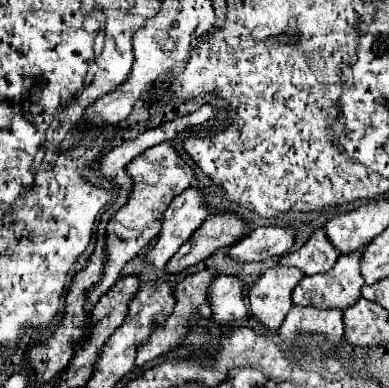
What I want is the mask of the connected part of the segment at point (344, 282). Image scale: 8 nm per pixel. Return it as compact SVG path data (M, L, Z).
M365 247L357 251L357 255L341 255L333 269L321 275L303 277L293 291L295 305L313 305L319 309L347 309L351 307L359 295L365 281L361 279L361 255Z

